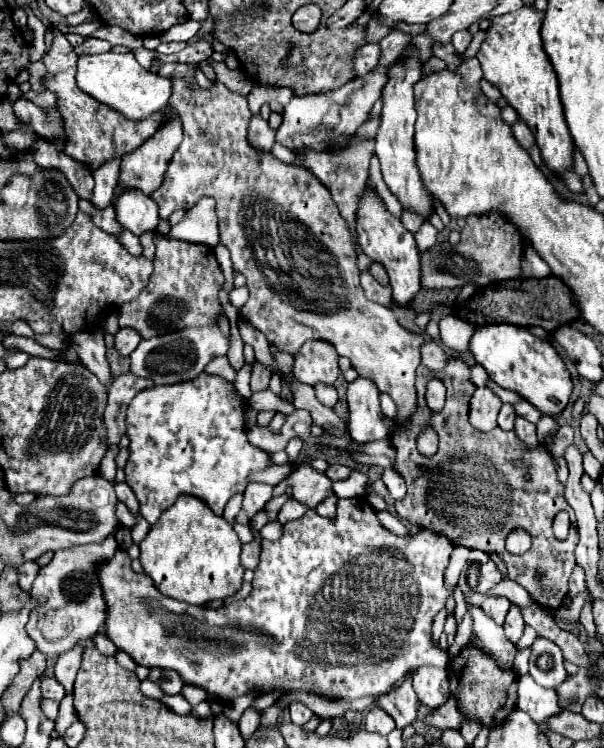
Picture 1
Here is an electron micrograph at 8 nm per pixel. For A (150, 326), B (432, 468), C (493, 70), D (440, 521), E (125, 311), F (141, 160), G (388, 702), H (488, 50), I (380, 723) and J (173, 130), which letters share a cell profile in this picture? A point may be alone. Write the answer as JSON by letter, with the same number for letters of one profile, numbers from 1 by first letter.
{"A":1,"B":2,"C":3,"D":2,"E":1,"F":4,"G":5,"H":3,"I":6,"J":4}

